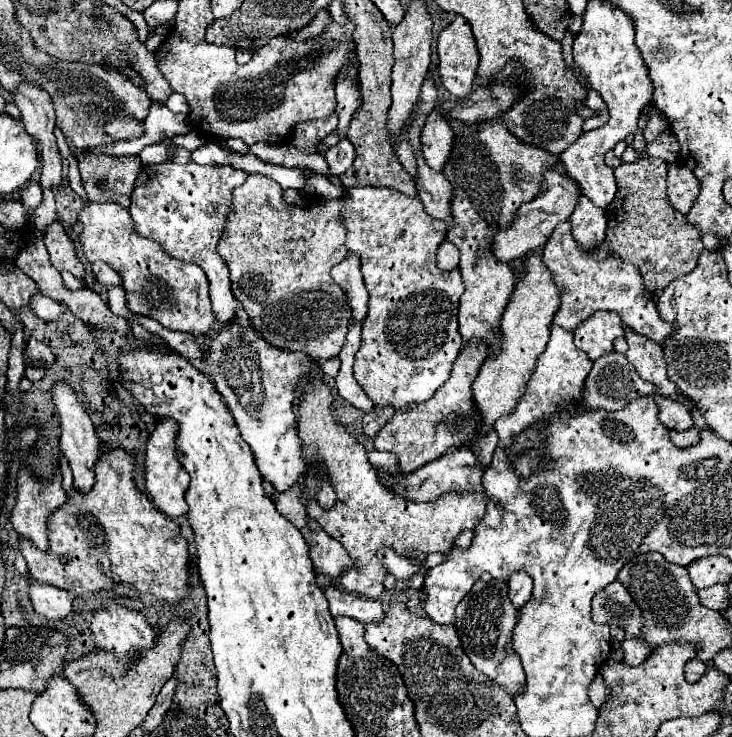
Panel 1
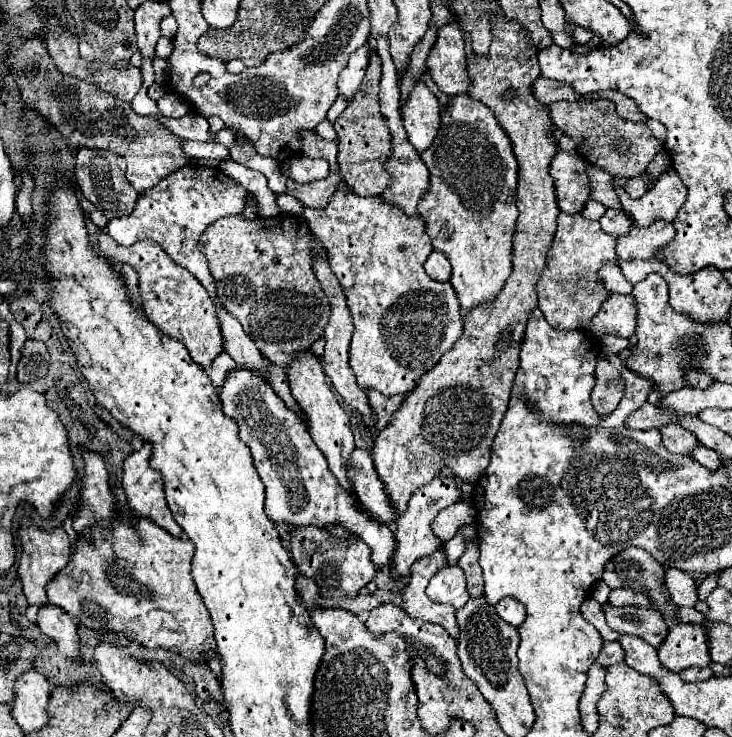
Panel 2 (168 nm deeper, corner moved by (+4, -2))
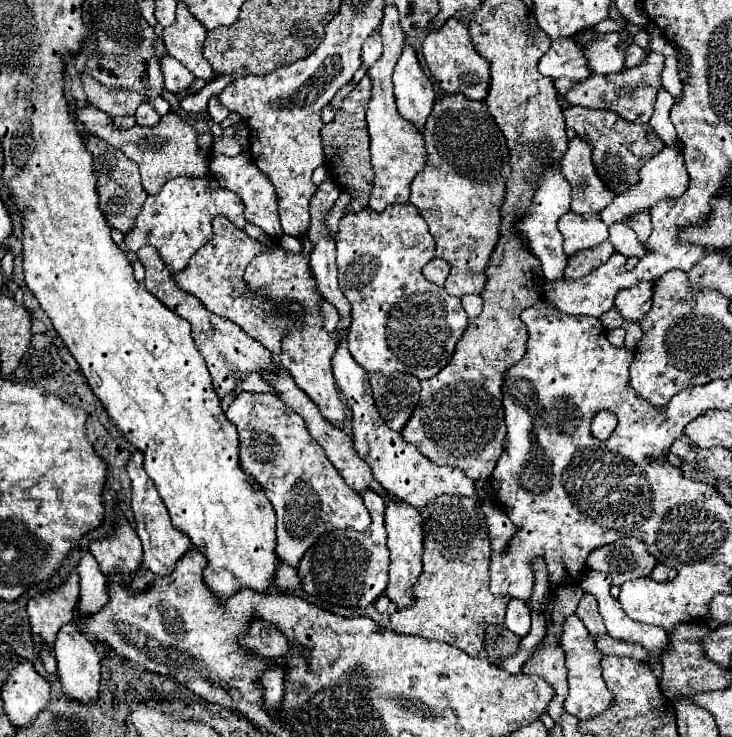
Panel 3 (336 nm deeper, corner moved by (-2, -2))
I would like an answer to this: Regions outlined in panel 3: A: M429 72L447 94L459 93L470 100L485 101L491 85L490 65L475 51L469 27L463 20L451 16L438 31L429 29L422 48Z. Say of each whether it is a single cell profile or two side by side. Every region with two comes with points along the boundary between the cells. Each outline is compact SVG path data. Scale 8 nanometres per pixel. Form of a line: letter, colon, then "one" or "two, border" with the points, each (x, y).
A: one

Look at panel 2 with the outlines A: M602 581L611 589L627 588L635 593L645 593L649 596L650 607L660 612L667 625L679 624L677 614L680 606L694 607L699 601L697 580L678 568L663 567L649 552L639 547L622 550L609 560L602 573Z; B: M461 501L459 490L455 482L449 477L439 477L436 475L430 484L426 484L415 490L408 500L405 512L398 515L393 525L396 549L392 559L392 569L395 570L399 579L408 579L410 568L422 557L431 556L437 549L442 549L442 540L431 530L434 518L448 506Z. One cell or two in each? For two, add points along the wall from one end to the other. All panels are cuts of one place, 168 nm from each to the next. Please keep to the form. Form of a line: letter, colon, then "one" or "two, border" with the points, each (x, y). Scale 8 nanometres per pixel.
A: two, border (666, 568), (663, 576), (666, 593), (669, 596), (669, 600), (678, 607)
B: one

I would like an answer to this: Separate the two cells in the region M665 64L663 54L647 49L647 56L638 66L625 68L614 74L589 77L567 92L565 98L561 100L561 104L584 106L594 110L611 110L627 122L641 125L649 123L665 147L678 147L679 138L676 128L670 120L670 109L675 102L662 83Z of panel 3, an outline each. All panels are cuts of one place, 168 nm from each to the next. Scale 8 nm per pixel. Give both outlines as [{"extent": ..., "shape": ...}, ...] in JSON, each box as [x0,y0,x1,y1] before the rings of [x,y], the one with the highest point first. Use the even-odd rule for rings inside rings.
[{"extent":[561,49,665,124],"shape":[[[647,49],[647,56],[641,64],[625,68],[614,74],[596,75],[581,81],[567,92],[561,104],[584,106],[594,110],[611,110],[619,118],[634,124],[648,124],[655,111],[658,92],[663,87],[662,72],[665,69],[665,56]]]},{"extent":[649,87,679,147],"shape":[[[662,87],[658,92],[655,111],[649,119],[649,124],[665,147],[678,147],[679,138],[675,126],[670,120],[670,109],[674,105],[674,98]]]}]

